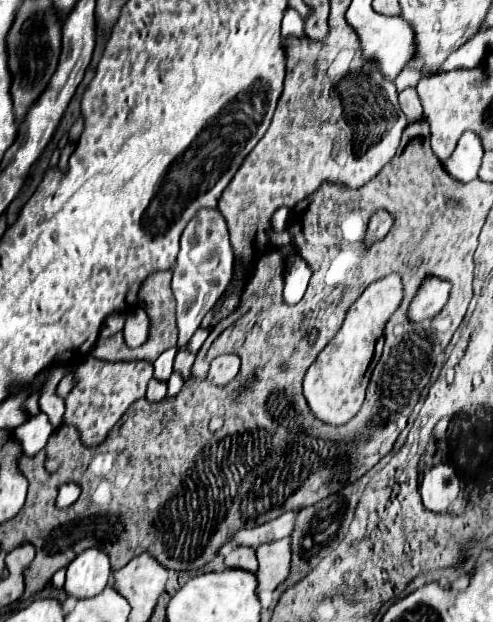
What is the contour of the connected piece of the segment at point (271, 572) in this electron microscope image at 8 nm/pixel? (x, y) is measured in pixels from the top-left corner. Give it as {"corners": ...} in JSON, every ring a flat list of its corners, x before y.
{"corners":[[290,538,258,546,256,558,258,558,258,564,260,564,260,568,256,572,256,580,258,580,256,594,276,590,288,578]]}

